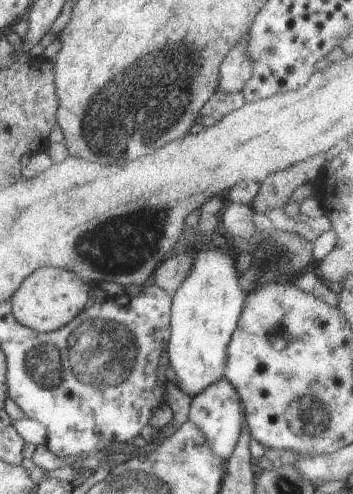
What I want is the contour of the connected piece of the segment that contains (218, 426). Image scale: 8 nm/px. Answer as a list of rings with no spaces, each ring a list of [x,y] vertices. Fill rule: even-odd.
[[[221,379],[213,385],[209,385],[207,389],[203,389],[193,397],[191,401],[189,417],[197,429],[203,432],[207,445],[213,449],[215,455],[219,455],[221,459],[226,459],[228,455],[233,453],[239,439],[241,439],[241,431],[243,431],[243,423],[246,416],[244,415],[243,401],[239,397],[237,390],[227,379]]]

